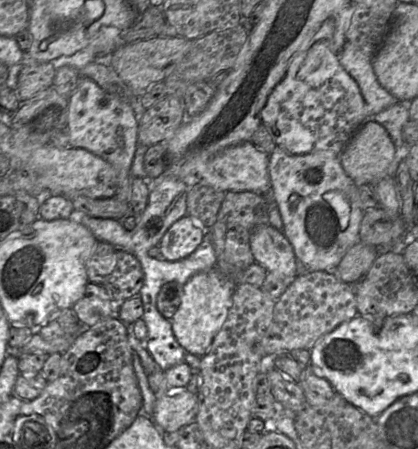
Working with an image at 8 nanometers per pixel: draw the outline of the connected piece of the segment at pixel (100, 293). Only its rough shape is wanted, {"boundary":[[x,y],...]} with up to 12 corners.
{"boundary":[[88,282],[73,311],[84,327],[116,316],[102,285]]}

